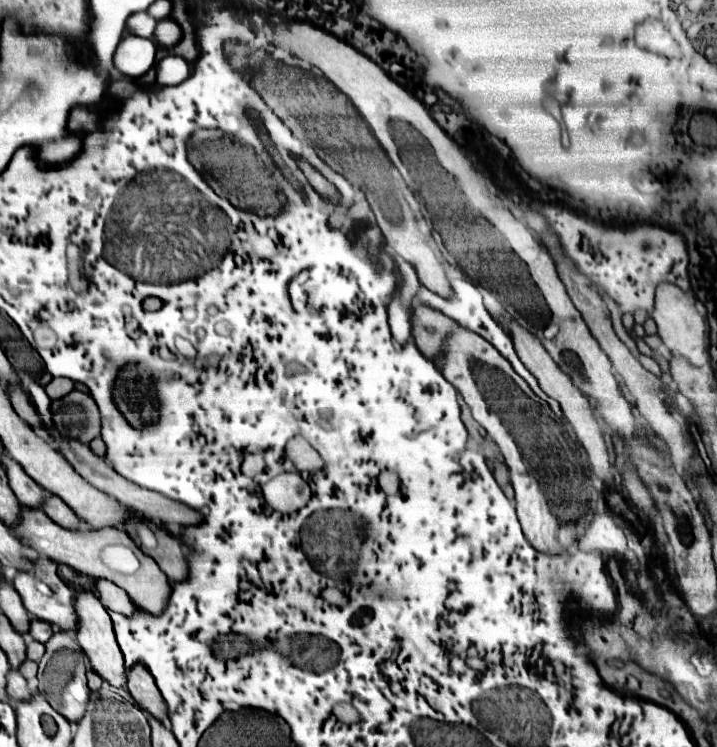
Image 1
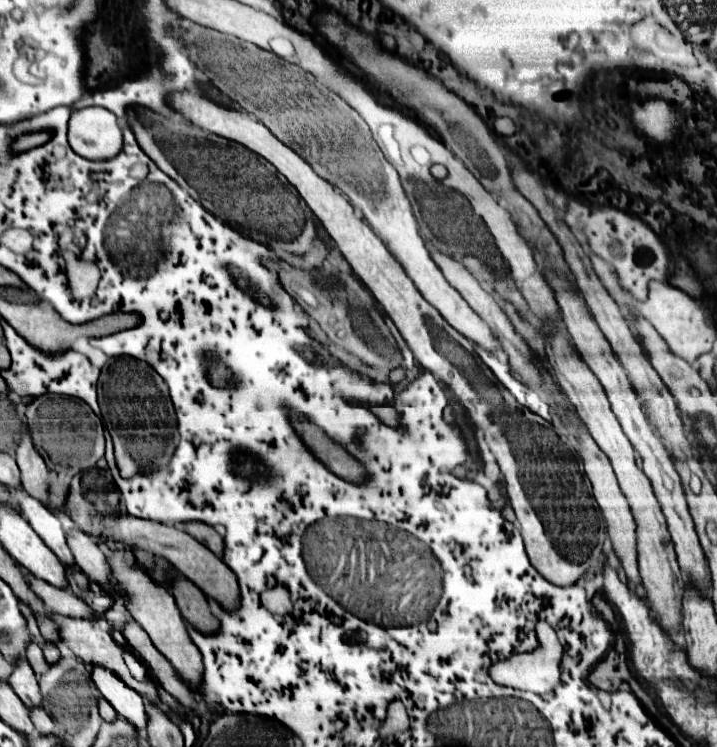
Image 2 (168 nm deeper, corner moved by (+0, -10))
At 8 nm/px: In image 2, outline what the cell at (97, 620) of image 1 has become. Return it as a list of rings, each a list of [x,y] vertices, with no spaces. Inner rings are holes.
[[[101,667],[91,669],[91,679],[95,681],[101,695],[113,705],[117,715],[125,717],[137,731],[145,731],[147,727],[147,711],[141,695],[135,695],[121,679],[115,679],[111,671],[103,671]]]

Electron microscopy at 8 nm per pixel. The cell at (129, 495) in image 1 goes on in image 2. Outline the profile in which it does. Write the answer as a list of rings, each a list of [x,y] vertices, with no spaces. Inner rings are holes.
[[[183,523],[183,531],[193,535],[199,543],[203,543],[207,549],[211,549],[217,557],[223,557],[223,537],[205,523]]]

